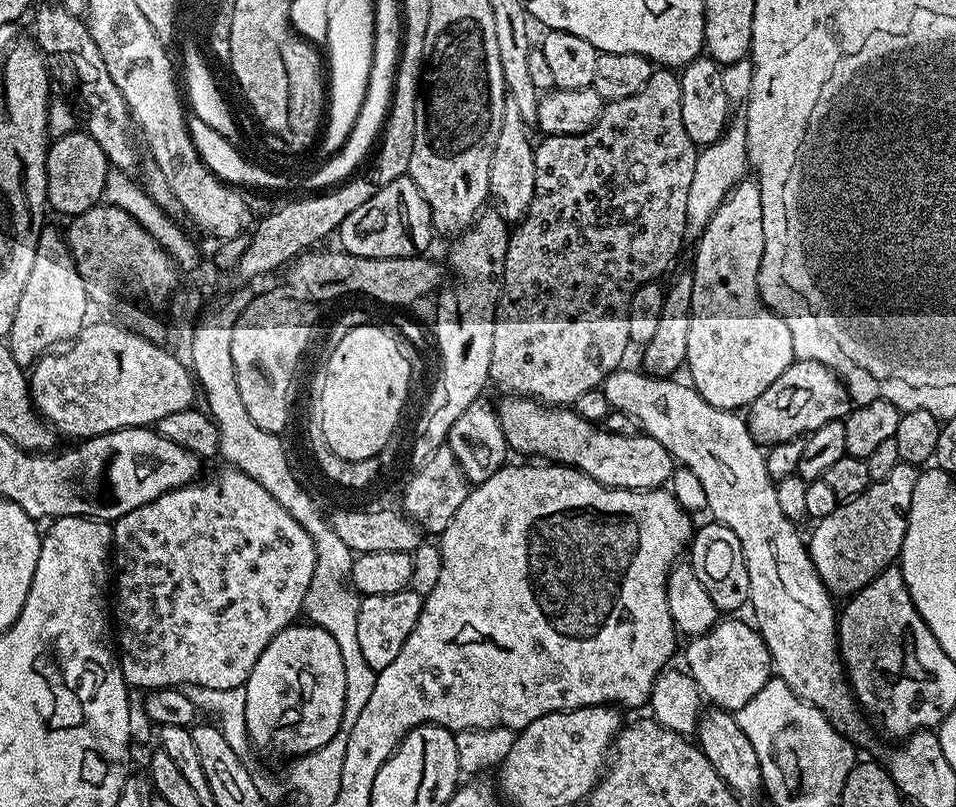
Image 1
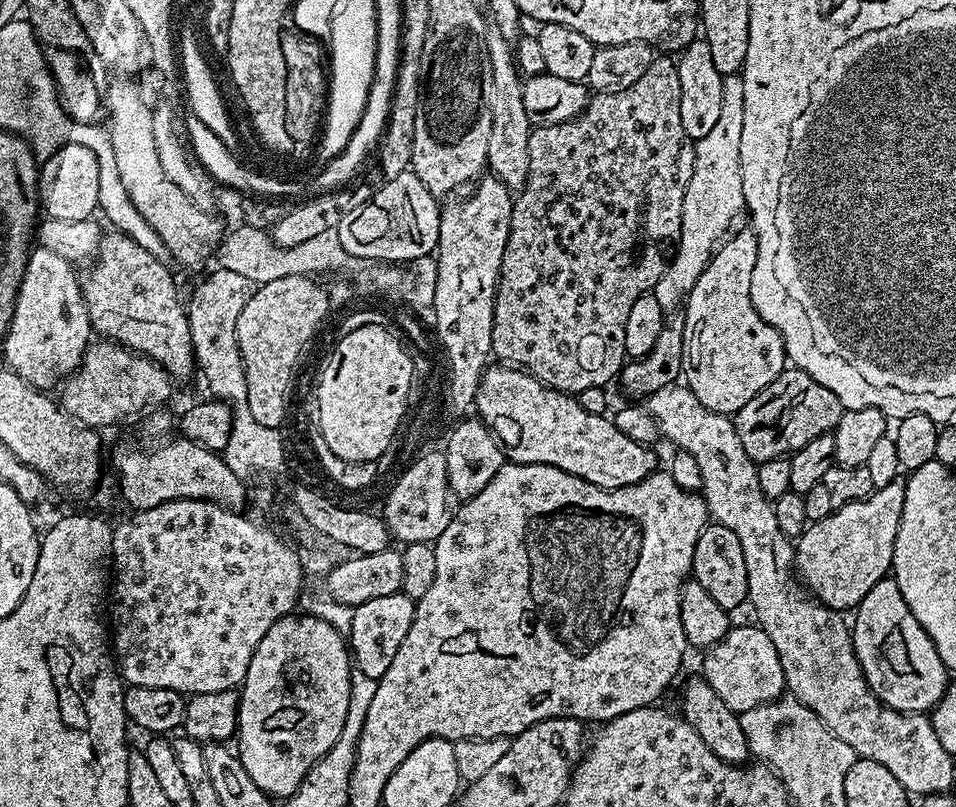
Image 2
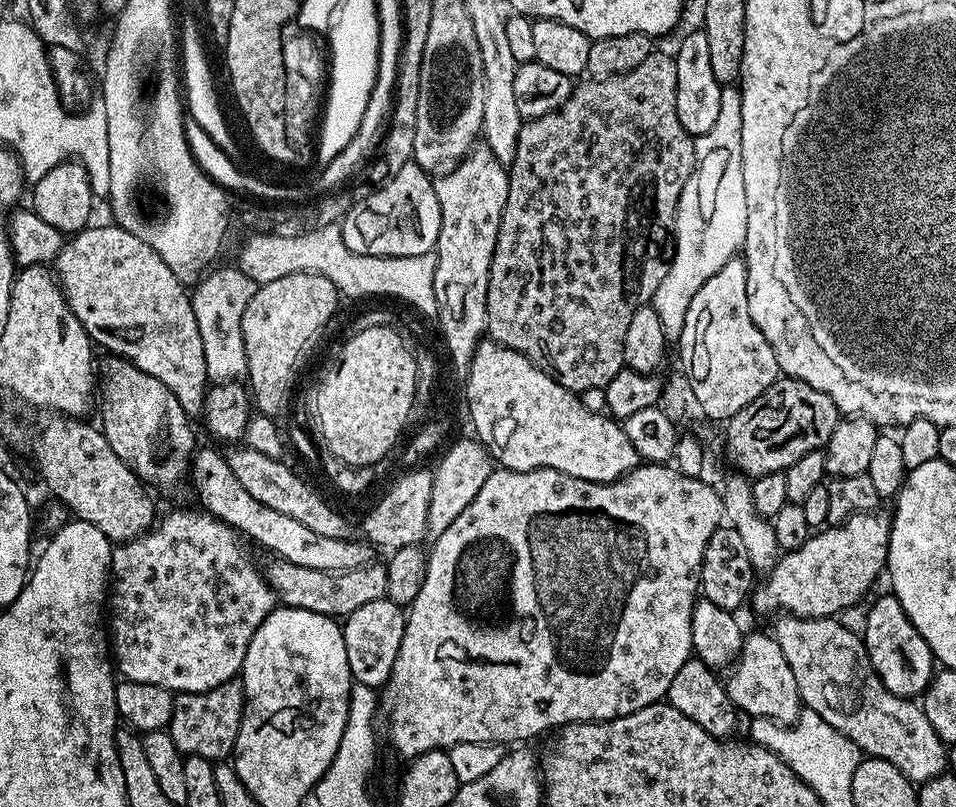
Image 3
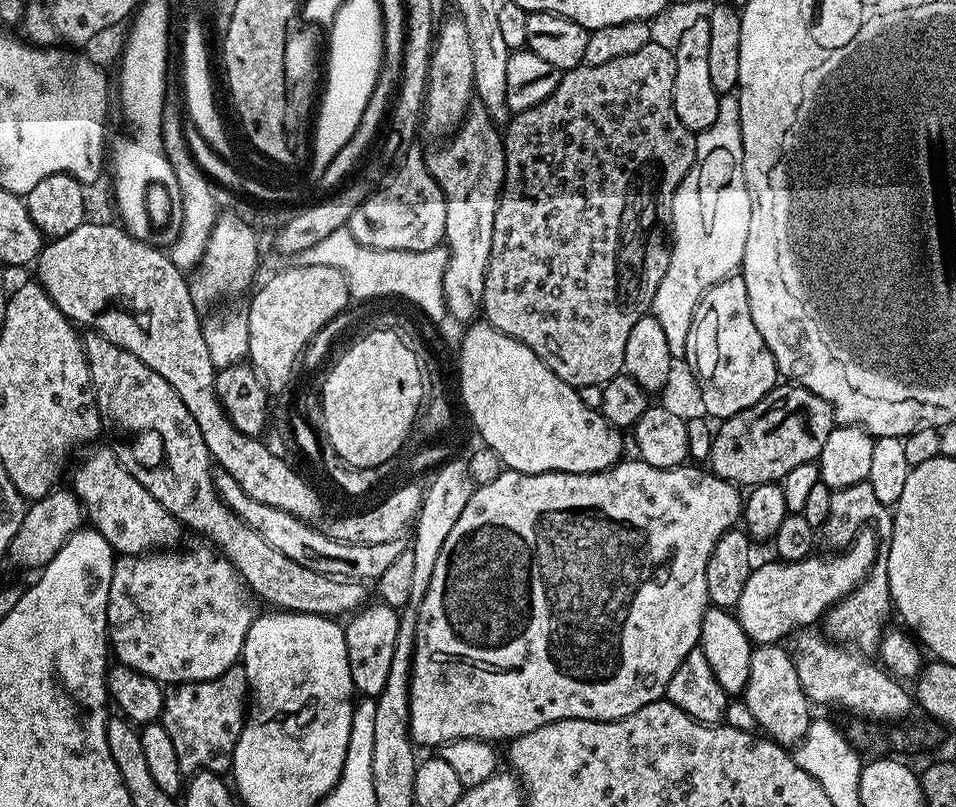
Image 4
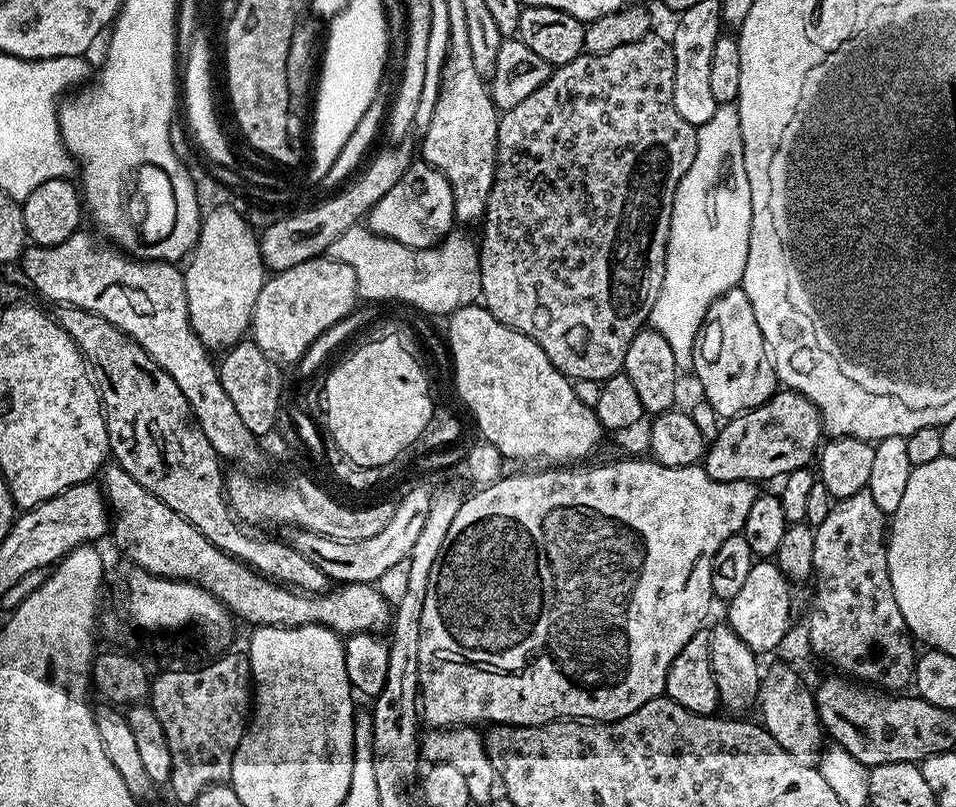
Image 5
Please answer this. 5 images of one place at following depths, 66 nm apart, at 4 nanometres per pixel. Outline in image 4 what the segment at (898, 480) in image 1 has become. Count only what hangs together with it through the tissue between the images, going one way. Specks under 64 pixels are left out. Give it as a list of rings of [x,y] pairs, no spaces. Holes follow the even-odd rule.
[[[872,530],[860,532],[852,540],[847,548],[839,554],[828,554],[832,556],[820,557],[818,554],[811,554],[802,561],[783,563],[779,559],[772,558],[769,564],[757,563],[752,569],[750,578],[746,578],[746,586],[742,589],[742,598],[738,598],[734,615],[742,630],[746,630],[749,640],[753,645],[780,644],[783,636],[791,637],[801,630],[807,629],[815,622],[823,621],[824,613],[833,608],[844,596],[849,596],[868,576],[872,565],[878,559],[876,553],[877,533]]]

